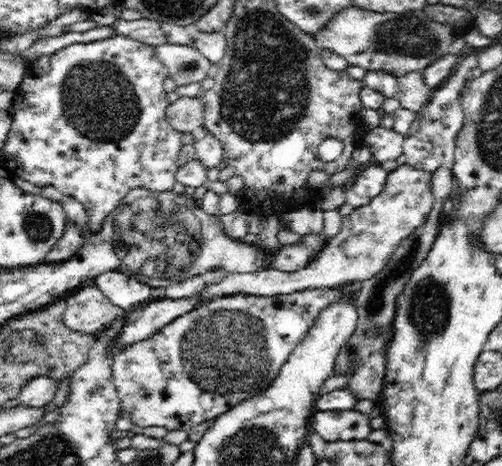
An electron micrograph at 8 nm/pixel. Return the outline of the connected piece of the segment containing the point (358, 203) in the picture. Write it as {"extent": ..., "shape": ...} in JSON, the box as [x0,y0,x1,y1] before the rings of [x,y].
{"extent":[345,164,388,208],"shape":[[[380,164],[366,167],[358,177],[354,176],[354,184],[345,191],[345,202],[354,208],[368,205],[381,193],[386,177],[388,172]]]}

